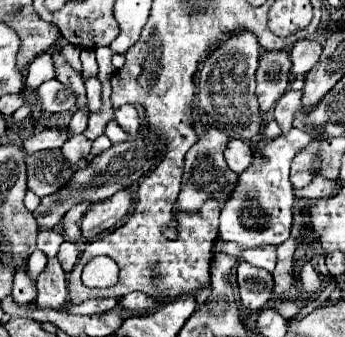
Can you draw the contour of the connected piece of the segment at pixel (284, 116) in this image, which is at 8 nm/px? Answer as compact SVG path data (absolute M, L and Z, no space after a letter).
M286 91L280 101L276 103L274 107L274 119L278 121L282 133L288 133L292 129L292 119L294 115L300 111L302 103L300 103L300 97L302 97L302 91Z

